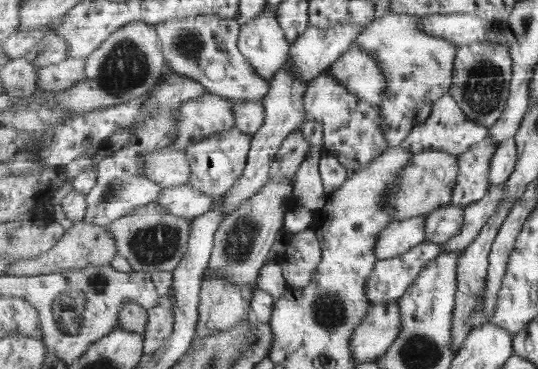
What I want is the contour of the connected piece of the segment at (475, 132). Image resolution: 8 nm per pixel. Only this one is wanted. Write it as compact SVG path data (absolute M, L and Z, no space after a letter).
M448 93L433 103L430 117L412 129L411 135L408 135L408 138L403 141L402 147L413 155L438 151L459 157L487 139L489 135L490 129L470 120L459 103Z

